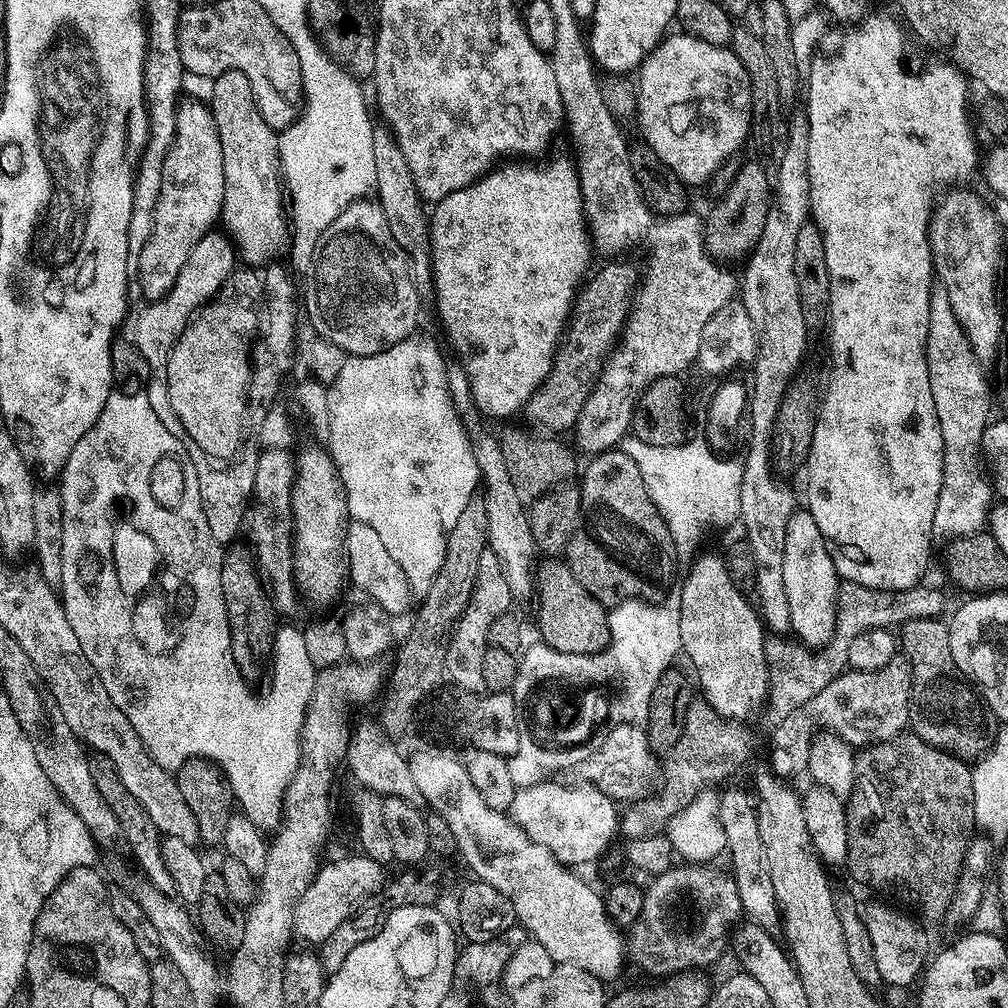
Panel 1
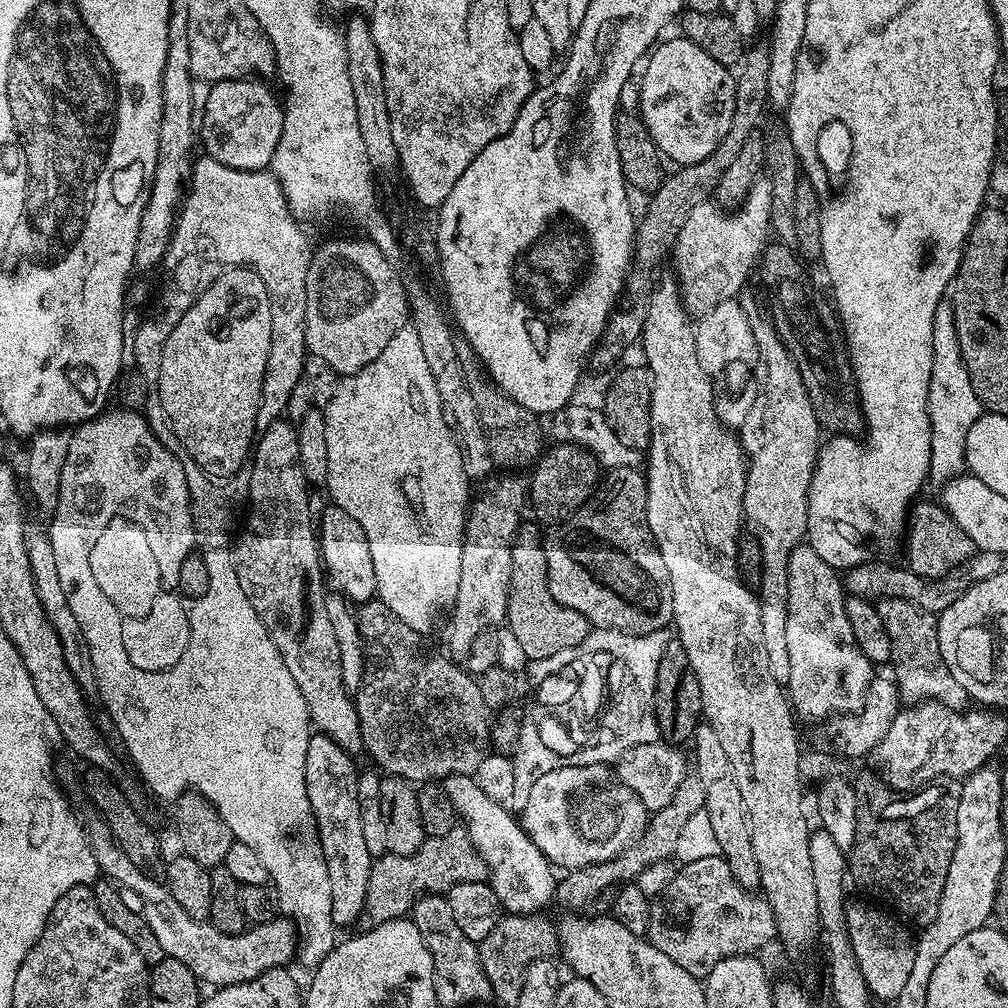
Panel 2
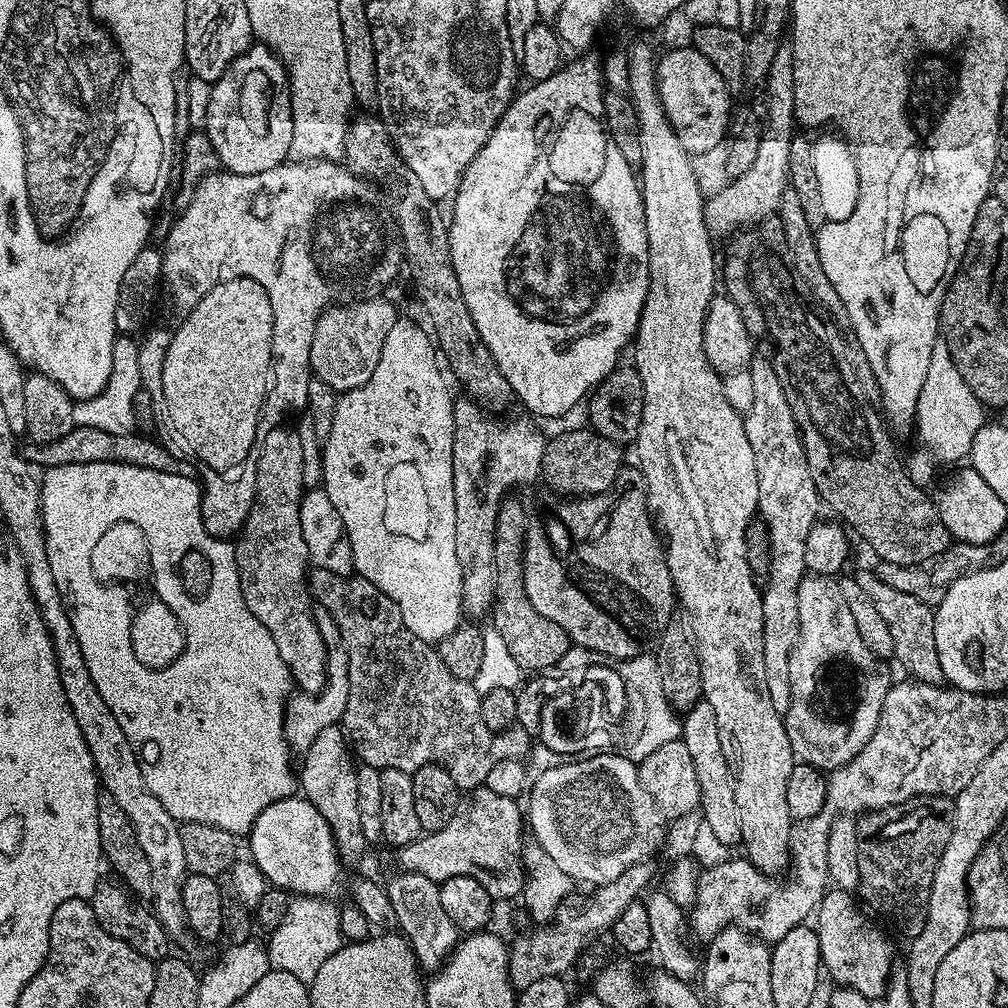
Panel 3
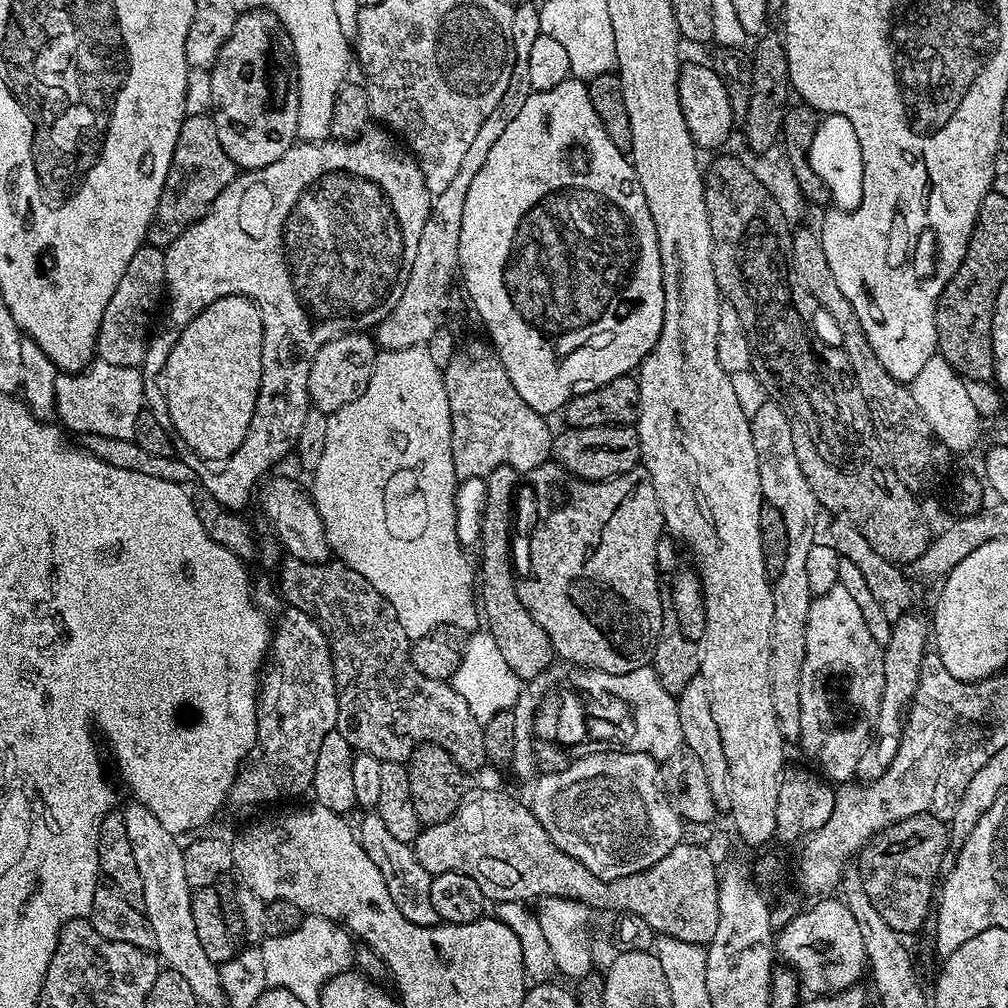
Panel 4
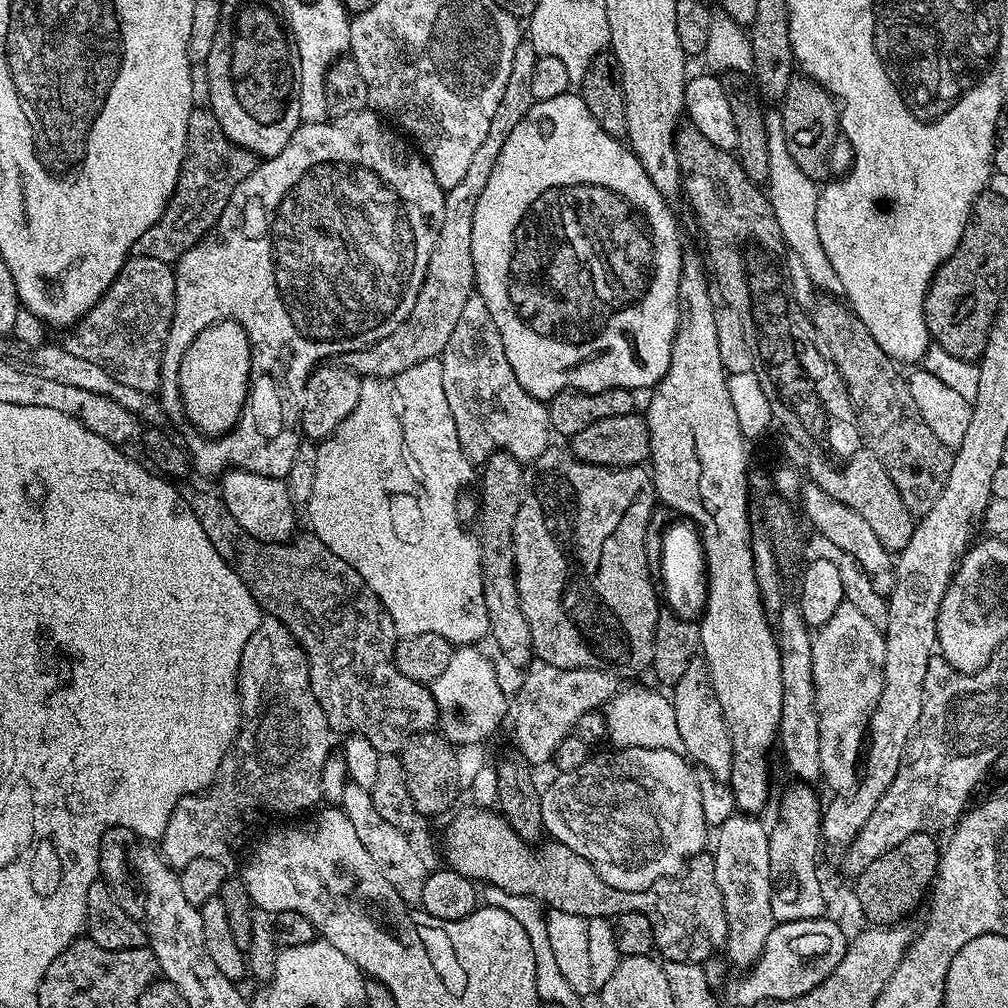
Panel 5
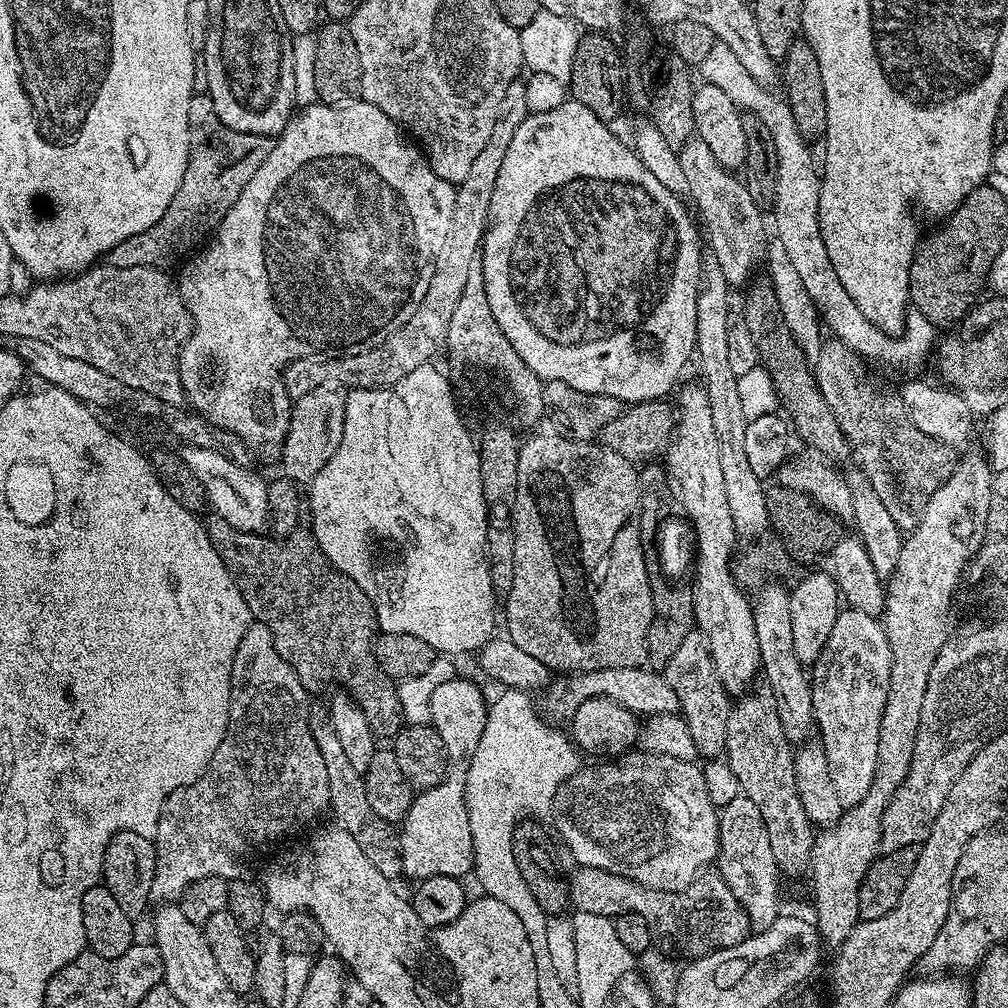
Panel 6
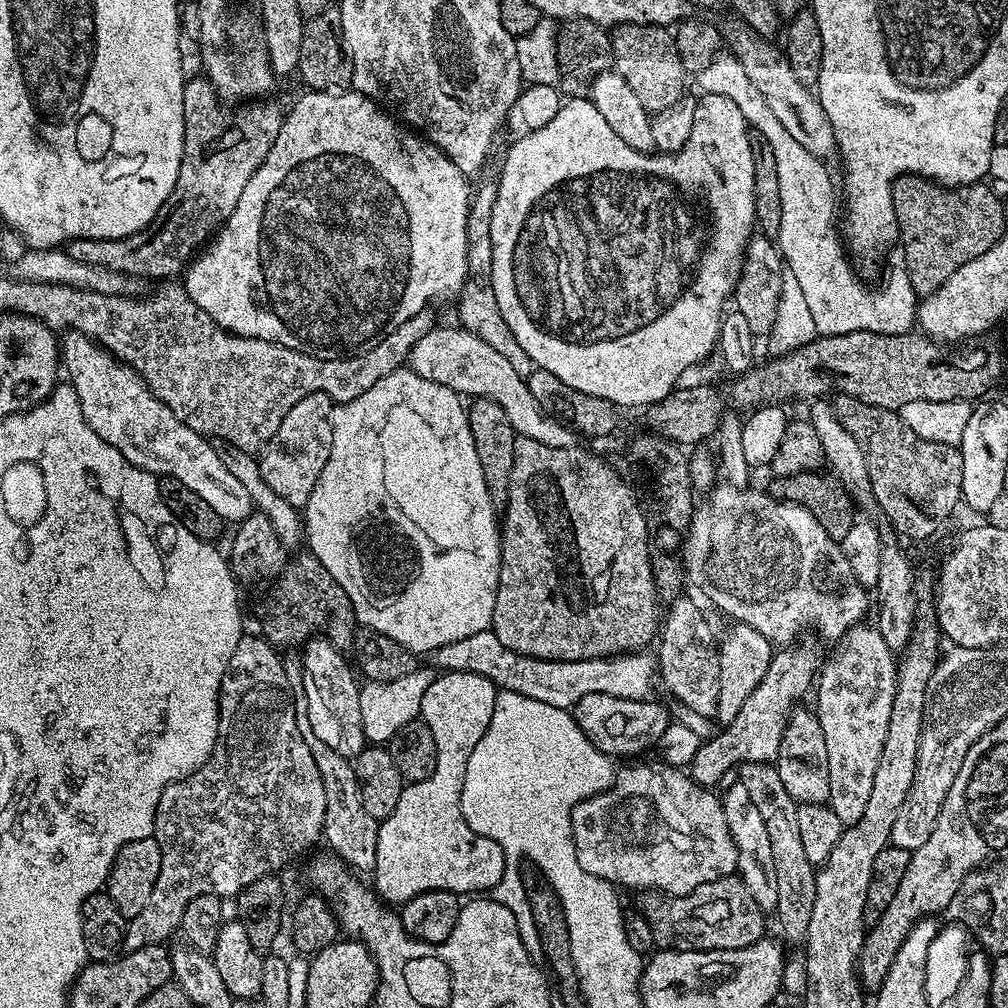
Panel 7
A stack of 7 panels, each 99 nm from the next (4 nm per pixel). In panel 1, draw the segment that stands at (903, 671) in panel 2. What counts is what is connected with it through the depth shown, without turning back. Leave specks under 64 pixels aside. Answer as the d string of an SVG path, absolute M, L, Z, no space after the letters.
M943 619L908 620L898 628L898 648L905 656L906 667L912 675L912 706L908 710L910 728L921 740L941 752L951 752L961 758L980 758L990 748L994 735L994 717L979 691L963 676L950 654L950 634Z

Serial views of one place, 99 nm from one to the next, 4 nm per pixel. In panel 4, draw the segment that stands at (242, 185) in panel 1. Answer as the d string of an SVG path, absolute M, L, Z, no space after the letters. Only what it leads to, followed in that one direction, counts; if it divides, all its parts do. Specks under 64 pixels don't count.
M263 8L244 10L237 15L236 25L220 47L211 69L210 86L214 90L212 99L215 112L214 119L218 126L218 142L222 142L222 150L230 154L237 169L255 170L265 168L286 150L297 143L298 137L298 70L296 69L296 51L292 49L290 34L282 26L282 22L274 13Z

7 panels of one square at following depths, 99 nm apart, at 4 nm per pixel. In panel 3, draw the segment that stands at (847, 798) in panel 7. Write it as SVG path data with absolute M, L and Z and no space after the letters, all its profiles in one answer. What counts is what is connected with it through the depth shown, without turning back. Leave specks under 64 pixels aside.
M805 575L798 586L798 642L790 654L790 710L783 713L786 738L790 738L792 755L801 764L821 770L841 768L854 759L870 742L882 714L888 689L894 677L888 673L883 659L877 658L862 642L858 626L850 614L846 598L842 598L839 579L831 576Z

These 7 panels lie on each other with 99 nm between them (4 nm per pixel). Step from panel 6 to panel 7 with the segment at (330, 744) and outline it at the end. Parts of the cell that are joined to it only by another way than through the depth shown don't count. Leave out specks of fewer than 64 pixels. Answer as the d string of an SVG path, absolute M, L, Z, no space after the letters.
M303 702L296 705L298 718L298 734L302 734L302 742L310 746L310 754L314 754L314 766L318 766L318 774L322 774L322 786L326 786L326 818L324 819L323 839L333 853L339 856L349 869L357 873L371 873L376 867L378 858L378 830L380 825L370 814L366 814L366 806L362 806L362 794L358 790L358 778L353 761L340 751L339 747L327 744L316 733L312 725L312 716Z

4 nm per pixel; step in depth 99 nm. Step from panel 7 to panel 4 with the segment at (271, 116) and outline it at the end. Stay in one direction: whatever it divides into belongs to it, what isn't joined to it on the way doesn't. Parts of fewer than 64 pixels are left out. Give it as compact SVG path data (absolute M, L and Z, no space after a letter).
M211 115L185 116L182 130L178 130L178 142L174 146L174 158L170 158L170 170L162 186L160 205L148 227L147 243L153 248L166 250L194 222L198 222L210 210L210 206L234 182L238 175L235 162L222 150L218 142L218 126Z

